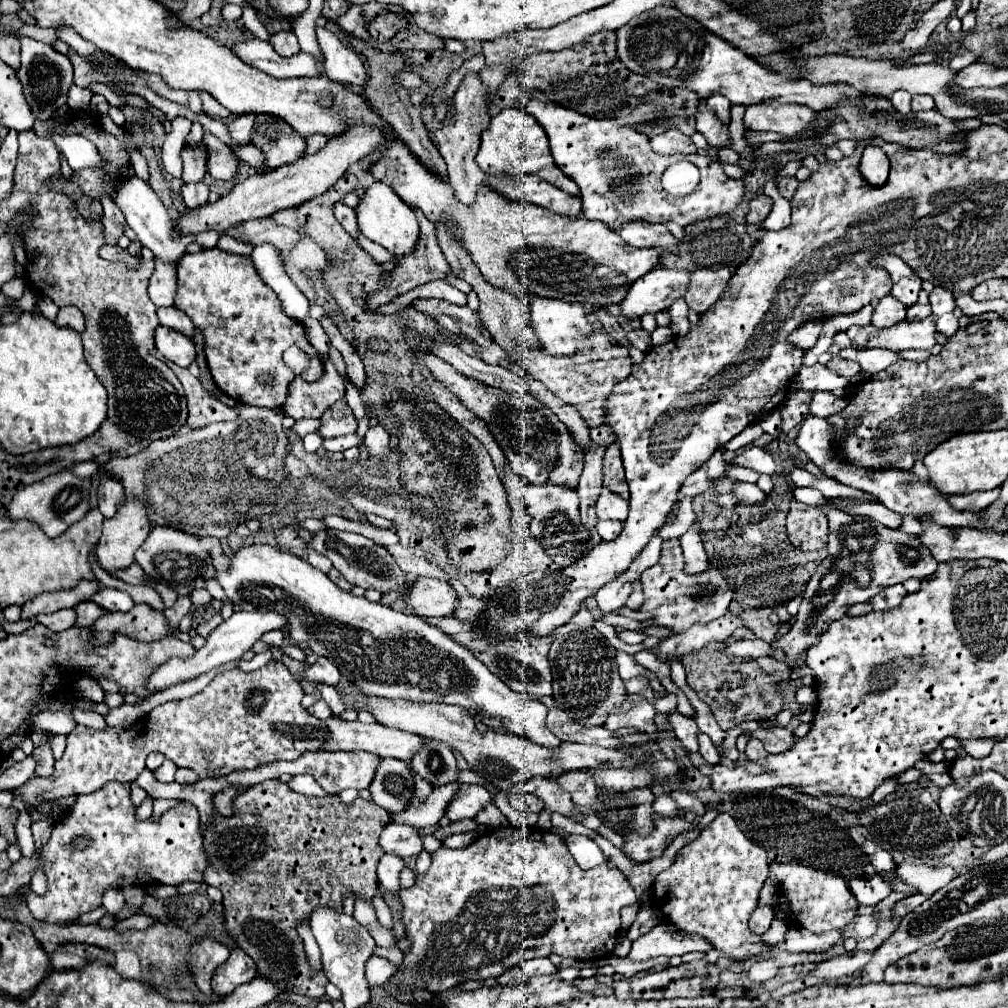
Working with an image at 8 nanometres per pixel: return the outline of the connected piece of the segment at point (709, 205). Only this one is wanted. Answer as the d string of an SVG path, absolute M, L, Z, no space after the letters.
M696 155L696 167L700 169L700 183L686 195L686 211L678 211L678 225L682 227L728 215L746 197L744 183L726 177L718 161Z

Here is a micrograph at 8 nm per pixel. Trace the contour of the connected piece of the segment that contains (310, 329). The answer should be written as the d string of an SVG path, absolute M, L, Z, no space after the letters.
M308 317L308 319L306 319L306 321L302 321L302 323L304 323L304 332L306 333L306 337L308 337L310 343L316 347L316 351L318 351L320 359L322 359L322 361L326 361L326 359L324 359L324 355L328 355L330 341L324 329L322 329L322 325L320 325L316 319L312 319L312 317Z

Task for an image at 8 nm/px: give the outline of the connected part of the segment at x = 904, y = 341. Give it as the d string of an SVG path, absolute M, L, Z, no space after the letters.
M928 317L924 321L902 321L894 327L876 329L874 325L858 327L852 325L848 331L852 341L858 341L858 337L868 337L868 343L864 349L880 347L880 349L932 349L936 345L936 323Z

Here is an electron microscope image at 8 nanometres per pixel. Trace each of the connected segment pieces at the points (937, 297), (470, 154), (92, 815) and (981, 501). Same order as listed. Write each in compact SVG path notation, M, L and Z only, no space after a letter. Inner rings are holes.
M934 287L930 293L930 305L932 305L932 315L942 317L944 313L954 311L954 295L946 291L944 287Z
M470 73L470 75L466 75L466 79L462 79L462 87L458 87L458 91L454 95L454 105L458 111L454 125L446 125L446 127L434 131L434 143L440 149L442 157L446 159L448 181L452 183L458 201L472 205L474 195L476 195L476 185L480 185L484 181L484 171L476 165L474 157L480 147L480 135L482 135L484 127L490 125L490 117L492 117L490 105L486 103L486 87L482 87L482 81L478 79L478 75Z
M106 783L90 795L78 795L68 813L54 823L52 837L40 853L40 869L46 873L48 891L42 897L28 893L26 905L38 921L74 923L80 915L100 907L102 895L110 887L202 882L207 865L200 816L192 803L178 803L158 821L138 819L128 783ZM76 837L88 837L88 847L76 849Z
M1000 487L992 491L982 491L982 493L968 493L968 495L952 495L950 505L958 511L982 511L986 509L994 499L998 499Z

